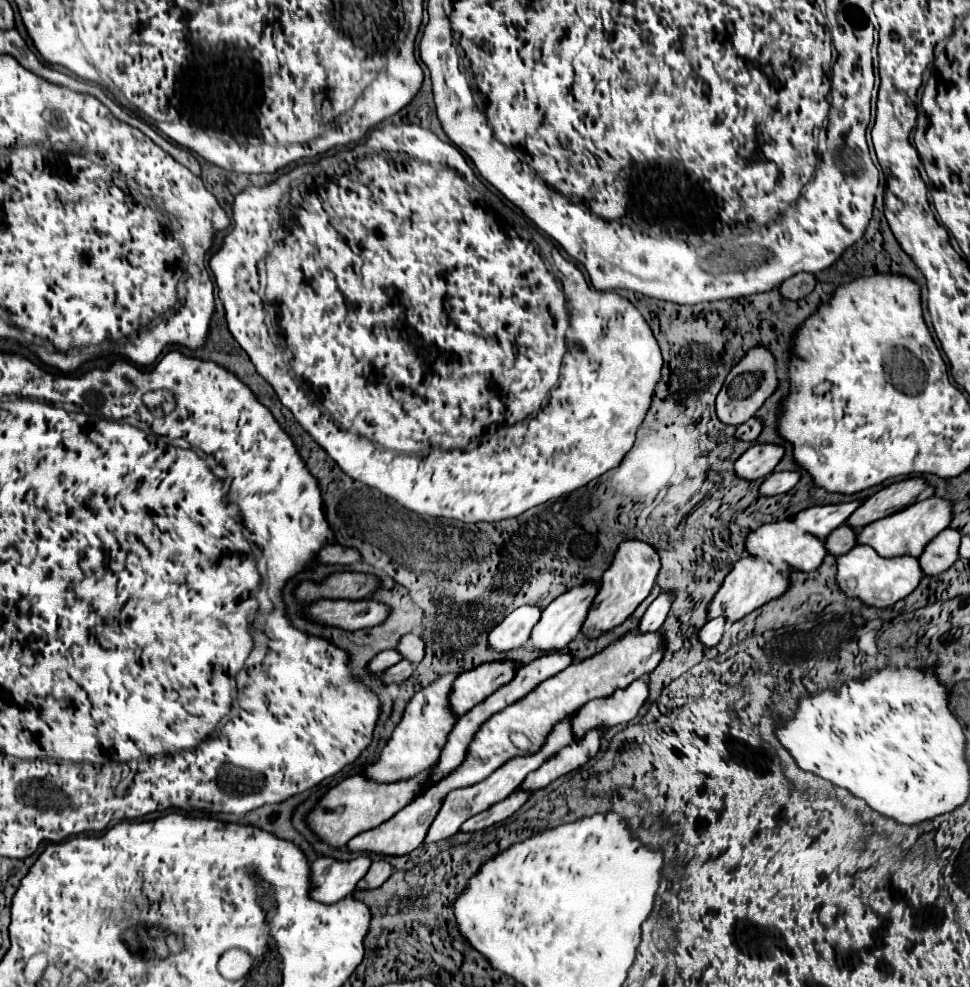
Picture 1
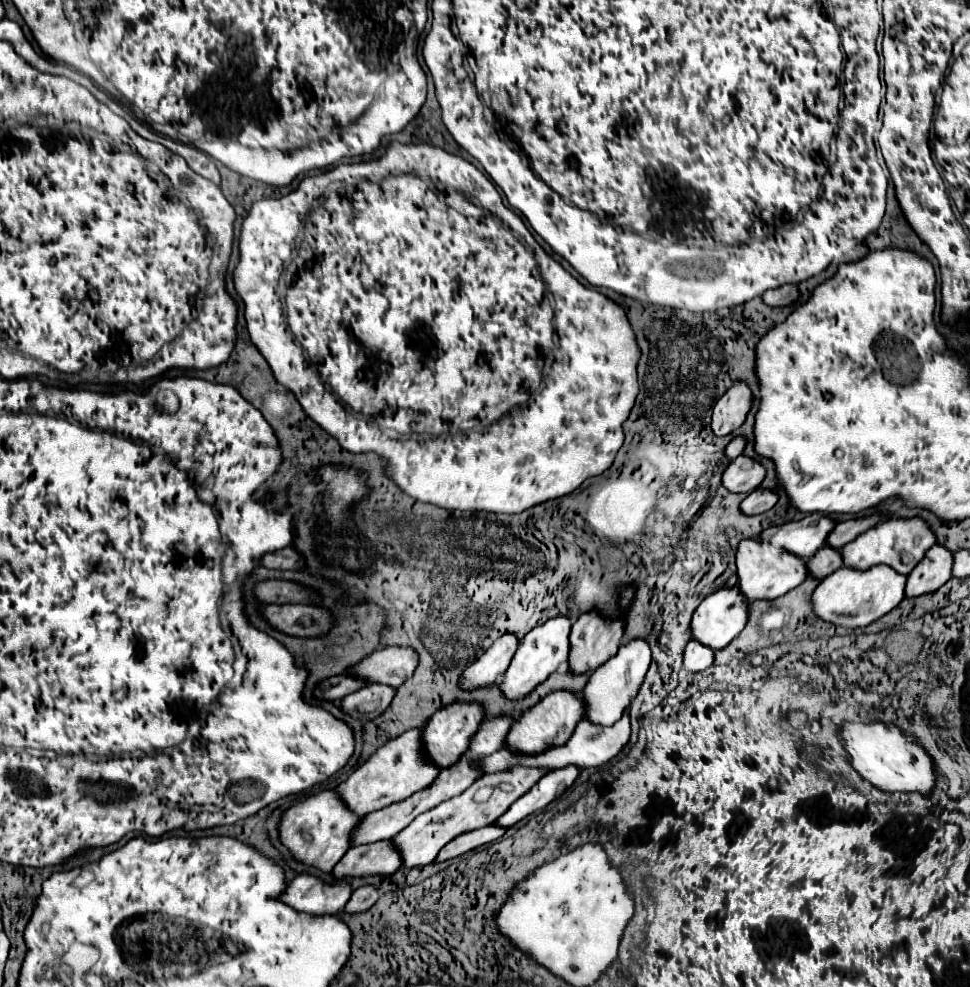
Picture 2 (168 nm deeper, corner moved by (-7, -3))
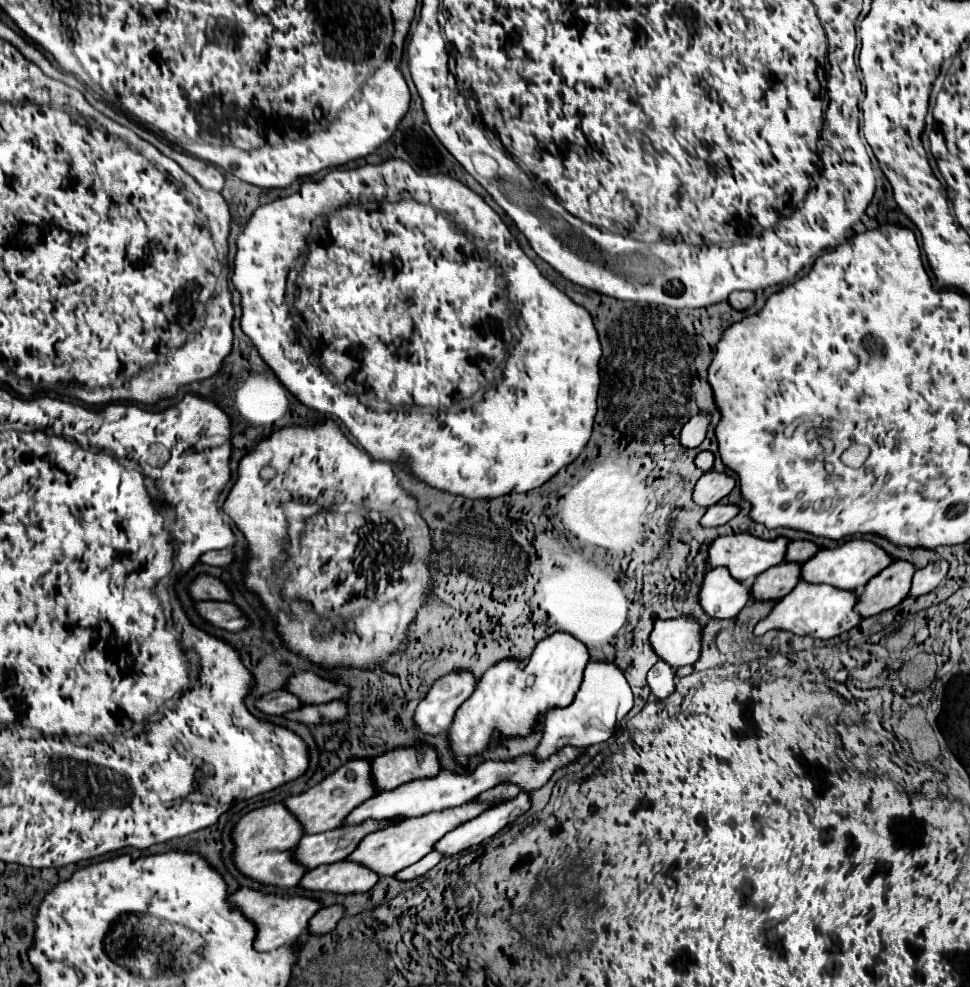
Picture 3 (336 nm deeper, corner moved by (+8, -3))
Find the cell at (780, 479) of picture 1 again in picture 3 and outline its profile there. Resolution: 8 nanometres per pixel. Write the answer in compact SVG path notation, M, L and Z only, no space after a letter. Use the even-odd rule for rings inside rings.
M716 503L716 505L708 507L708 511L706 511L706 515L702 517L700 523L704 527L718 527L718 525L728 523L732 519L732 515L736 515L736 511L740 511L738 505L732 505L732 503L726 503L726 505Z

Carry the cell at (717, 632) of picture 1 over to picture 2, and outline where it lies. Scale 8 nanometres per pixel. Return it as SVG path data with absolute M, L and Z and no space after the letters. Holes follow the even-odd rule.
M689 641L683 649L683 669L689 673L701 673L713 665L713 651L699 647L699 643Z

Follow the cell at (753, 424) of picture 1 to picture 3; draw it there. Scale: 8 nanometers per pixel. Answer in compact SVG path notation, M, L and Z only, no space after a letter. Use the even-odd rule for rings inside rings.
M700 451L694 463L696 463L698 469L708 471L708 469L712 469L712 465L714 465L714 453L712 453L712 451Z

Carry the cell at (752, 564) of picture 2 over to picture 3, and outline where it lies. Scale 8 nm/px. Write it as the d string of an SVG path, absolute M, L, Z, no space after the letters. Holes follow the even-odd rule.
M716 567L706 573L700 591L700 603L708 615L732 619L744 609L748 601L752 601L748 587L744 583L736 583L736 579L728 575L726 567Z

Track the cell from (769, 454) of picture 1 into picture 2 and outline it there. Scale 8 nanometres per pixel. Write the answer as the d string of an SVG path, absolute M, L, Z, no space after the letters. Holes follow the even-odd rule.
M745 455L733 459L721 477L723 487L731 493L751 493L753 489L759 487L763 479L765 479L765 467Z

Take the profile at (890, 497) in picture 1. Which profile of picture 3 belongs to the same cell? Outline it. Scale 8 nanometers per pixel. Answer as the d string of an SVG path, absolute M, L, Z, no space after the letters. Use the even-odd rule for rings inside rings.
M798 539L798 541L792 541L792 543L788 545L786 561L798 561L798 563L804 563L804 561L810 559L812 555L816 555L818 551L820 551L820 547L818 547L814 541Z

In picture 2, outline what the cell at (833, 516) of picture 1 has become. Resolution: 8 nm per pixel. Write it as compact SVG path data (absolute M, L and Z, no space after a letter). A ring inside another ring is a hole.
M809 515L801 521L791 521L785 525L769 527L757 535L757 541L771 543L795 557L809 559L825 545L827 535L835 527L835 521L823 515Z

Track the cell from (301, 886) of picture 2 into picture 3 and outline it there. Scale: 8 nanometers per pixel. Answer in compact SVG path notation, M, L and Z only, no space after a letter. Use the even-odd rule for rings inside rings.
M240 887L236 893L230 895L230 901L234 901L240 907L240 911L256 923L256 927L258 927L256 951L274 951L284 943L296 941L300 935L306 933L308 921L322 907L322 903L312 897L286 897L286 895L278 895L278 893L256 891L250 887Z

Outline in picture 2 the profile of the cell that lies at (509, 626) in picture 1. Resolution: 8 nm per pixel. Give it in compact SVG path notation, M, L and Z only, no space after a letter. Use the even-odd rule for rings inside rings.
M515 635L499 637L479 659L475 659L459 677L459 687L463 691L477 691L491 687L507 671L511 657L515 655L519 641Z

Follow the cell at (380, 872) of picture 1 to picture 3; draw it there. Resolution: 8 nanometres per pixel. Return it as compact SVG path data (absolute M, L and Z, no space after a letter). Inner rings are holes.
M338 903L330 905L330 907L324 907L310 919L310 927L308 929L312 933L318 933L318 935L328 933L328 931L332 931L336 927L336 923L344 917L344 913L346 913L346 907L338 905Z

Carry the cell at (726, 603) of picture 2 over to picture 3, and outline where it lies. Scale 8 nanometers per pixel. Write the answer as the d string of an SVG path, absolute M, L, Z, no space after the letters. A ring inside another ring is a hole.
M680 615L676 619L658 621L652 631L652 647L660 659L672 667L692 665L700 657L704 629L692 615Z

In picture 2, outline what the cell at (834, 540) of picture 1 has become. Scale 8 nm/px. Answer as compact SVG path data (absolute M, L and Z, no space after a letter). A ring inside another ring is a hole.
M821 547L811 559L807 559L805 563L807 567L807 575L813 579L823 579L827 577L831 571L843 567L843 561L839 561L839 551L831 551L831 547Z

